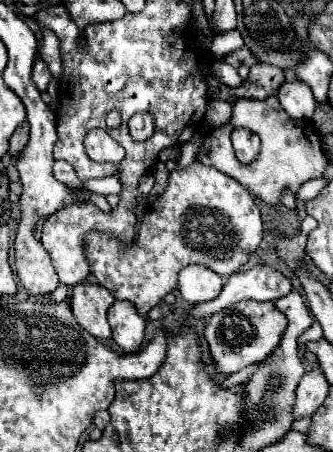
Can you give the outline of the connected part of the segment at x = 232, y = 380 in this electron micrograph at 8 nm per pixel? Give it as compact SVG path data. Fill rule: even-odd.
M261 362L255 363L255 364L245 367L244 369L242 369L234 374L229 375L220 384L220 386L222 388L228 389L230 387L235 387L239 384L246 382L248 377L250 377L250 375L252 375L252 373L254 373L254 371L256 371L256 369L258 369L258 367L260 367L260 365L261 365Z

